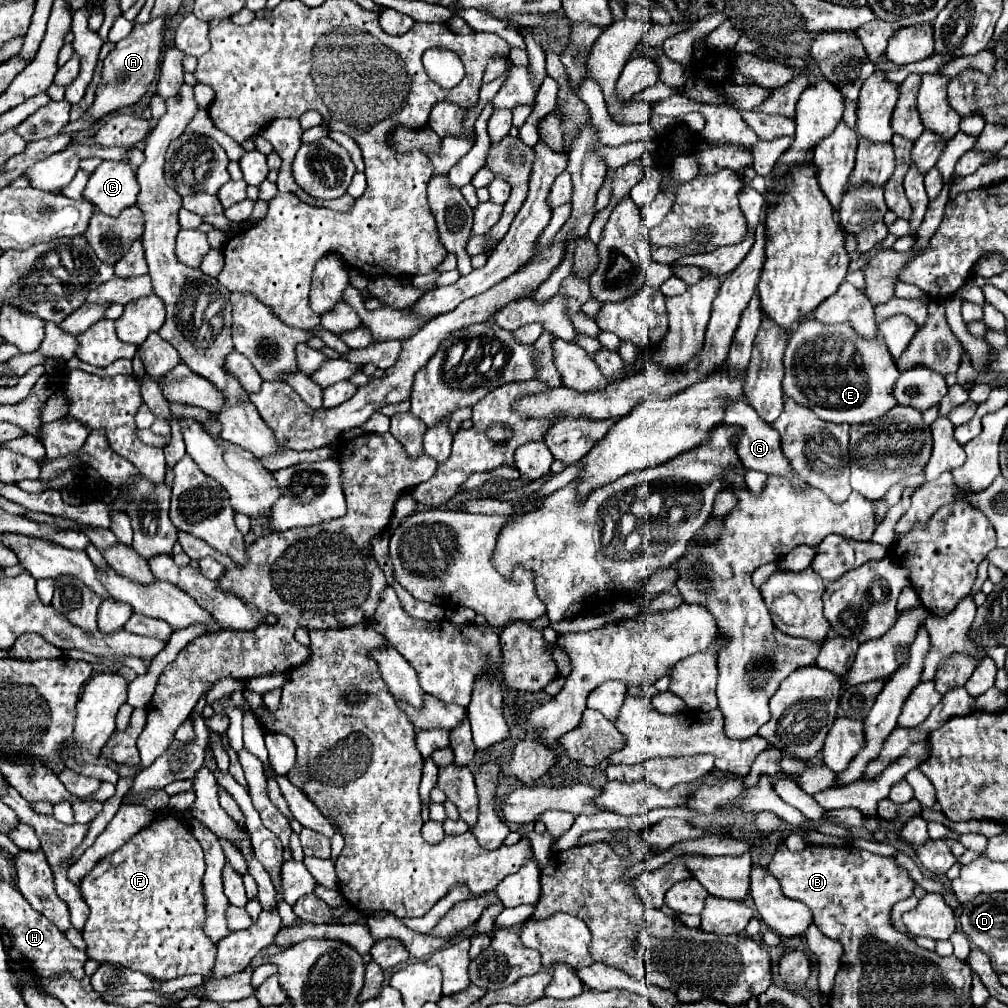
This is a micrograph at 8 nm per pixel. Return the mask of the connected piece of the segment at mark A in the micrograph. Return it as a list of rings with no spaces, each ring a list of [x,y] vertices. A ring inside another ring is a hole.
[[[164,15],[154,17],[148,23],[136,23],[132,33],[126,39],[116,43],[116,49],[110,51],[108,57],[104,59],[102,87],[98,89],[92,107],[86,111],[88,117],[102,119],[110,111],[118,111],[126,105],[136,103],[148,91],[148,85],[154,81],[156,69],[160,63],[160,53],[162,53],[162,45],[164,45],[164,39],[162,39],[164,23],[166,23]]]

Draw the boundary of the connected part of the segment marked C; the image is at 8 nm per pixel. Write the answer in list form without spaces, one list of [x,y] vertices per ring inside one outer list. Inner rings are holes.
[[[104,161],[84,189],[84,199],[94,203],[98,211],[116,217],[122,209],[136,203],[136,173],[126,161]]]

